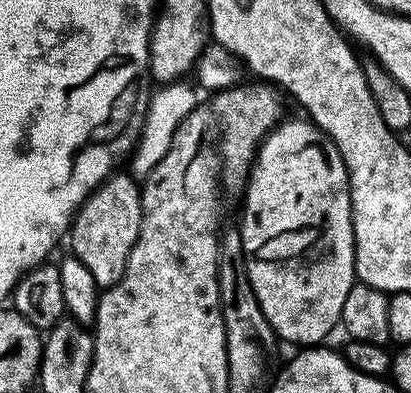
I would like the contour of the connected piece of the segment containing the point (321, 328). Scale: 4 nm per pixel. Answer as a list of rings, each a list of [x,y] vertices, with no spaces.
[[[290,119],[287,123],[279,122],[262,140],[256,158],[249,170],[248,182],[245,186],[244,202],[242,207],[242,240],[246,250],[246,268],[248,277],[252,281],[252,289],[260,301],[260,309],[264,309],[271,329],[279,340],[287,339],[290,343],[298,345],[318,345],[333,327],[337,328],[342,322],[342,310],[348,293],[354,288],[356,272],[354,270],[354,215],[350,211],[350,176],[346,174],[346,166],[338,147],[331,139],[326,138],[326,133],[313,122],[302,119]]]

